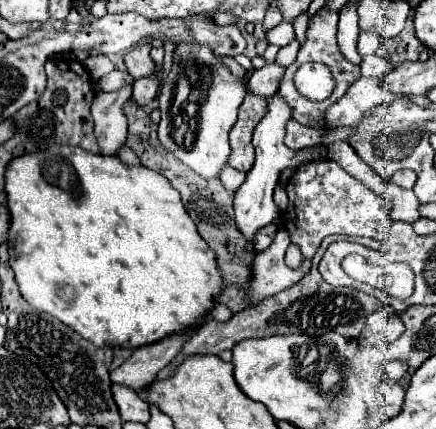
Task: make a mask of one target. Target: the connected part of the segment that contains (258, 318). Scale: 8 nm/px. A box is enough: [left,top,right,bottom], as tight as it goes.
[158,242,380,378]

